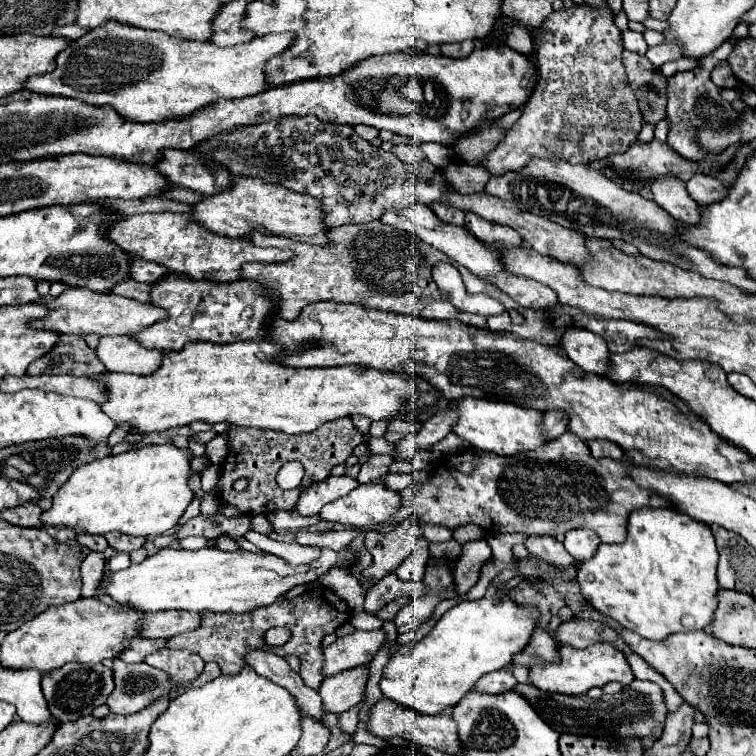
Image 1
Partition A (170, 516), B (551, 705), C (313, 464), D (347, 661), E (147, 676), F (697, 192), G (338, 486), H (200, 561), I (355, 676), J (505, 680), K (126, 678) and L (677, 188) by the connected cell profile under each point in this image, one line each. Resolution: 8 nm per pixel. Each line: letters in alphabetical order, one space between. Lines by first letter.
A
B
C
D
E K
F
G
H
I
J
L

